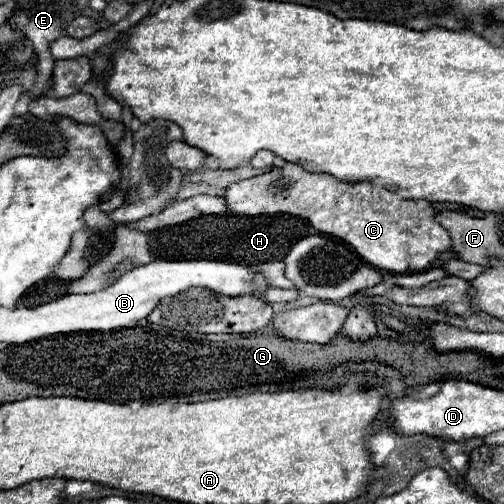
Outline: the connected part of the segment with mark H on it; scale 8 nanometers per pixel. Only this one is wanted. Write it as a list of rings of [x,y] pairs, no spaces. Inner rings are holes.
[[[206,216],[198,220],[198,230],[194,224],[180,224],[150,234],[152,252],[158,258],[166,260],[194,260],[194,258],[212,258],[228,260],[238,264],[260,264],[284,260],[290,248],[304,236],[316,234],[316,230],[292,216]]]

